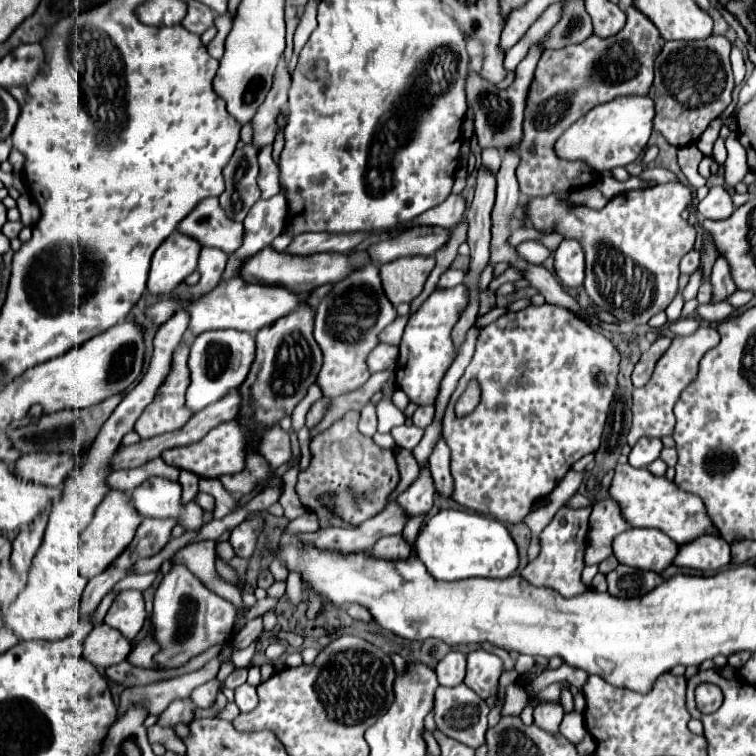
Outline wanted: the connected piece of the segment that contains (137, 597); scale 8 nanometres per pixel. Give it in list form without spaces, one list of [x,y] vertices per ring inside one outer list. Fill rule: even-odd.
[[[125,589],[113,599],[111,609],[105,615],[105,623],[119,629],[125,637],[135,639],[145,623],[145,617],[147,613],[143,593],[137,589]]]

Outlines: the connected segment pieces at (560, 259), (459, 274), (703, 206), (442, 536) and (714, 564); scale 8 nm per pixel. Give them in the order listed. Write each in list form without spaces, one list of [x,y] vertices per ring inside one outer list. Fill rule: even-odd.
[[[561,241],[555,255],[555,275],[565,287],[581,287],[585,277],[585,257],[577,241]]]
[[[447,269],[447,271],[441,275],[437,287],[447,287],[447,289],[451,289],[451,287],[455,287],[455,285],[461,285],[461,283],[463,283],[463,275],[465,275],[465,271],[461,271],[461,269]]]
[[[711,187],[707,197],[699,201],[699,213],[707,219],[725,219],[733,213],[733,209],[731,195],[725,187]]]
[[[441,509],[437,515],[427,519],[415,539],[415,553],[427,567],[427,571],[441,581],[459,581],[471,577],[509,577],[517,565],[517,547],[497,519],[457,511],[457,509]]]
[[[699,537],[697,541],[679,547],[673,563],[701,571],[717,571],[731,563],[731,549],[721,537]]]

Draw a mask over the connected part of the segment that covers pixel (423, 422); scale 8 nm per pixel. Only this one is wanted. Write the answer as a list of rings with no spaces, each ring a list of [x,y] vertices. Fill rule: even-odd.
[[[433,405],[419,407],[419,409],[415,411],[415,415],[413,415],[413,425],[425,429],[427,425],[431,425],[431,421],[433,421],[433,413],[435,413],[435,407],[433,407]]]

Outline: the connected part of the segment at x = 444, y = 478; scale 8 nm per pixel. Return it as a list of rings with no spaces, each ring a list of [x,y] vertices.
[[[441,437],[437,443],[435,443],[435,449],[429,457],[429,469],[431,469],[431,477],[435,481],[435,489],[449,497],[451,493],[451,473],[449,473],[449,463],[451,463],[451,451],[445,443],[445,439]]]

